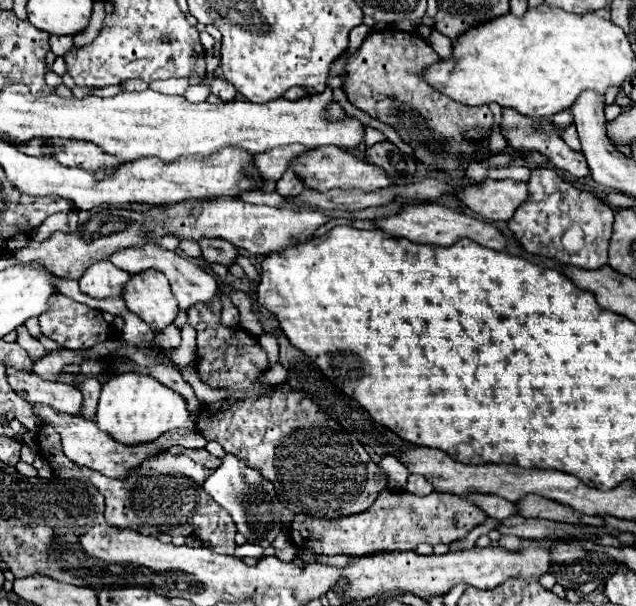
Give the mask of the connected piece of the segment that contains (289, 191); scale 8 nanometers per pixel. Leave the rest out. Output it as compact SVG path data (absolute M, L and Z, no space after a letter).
M287 169L287 173L277 181L277 193L283 197L283 199L289 199L289 197L297 197L301 195L303 191L303 181L299 177L295 177L295 173L291 173L291 169Z

